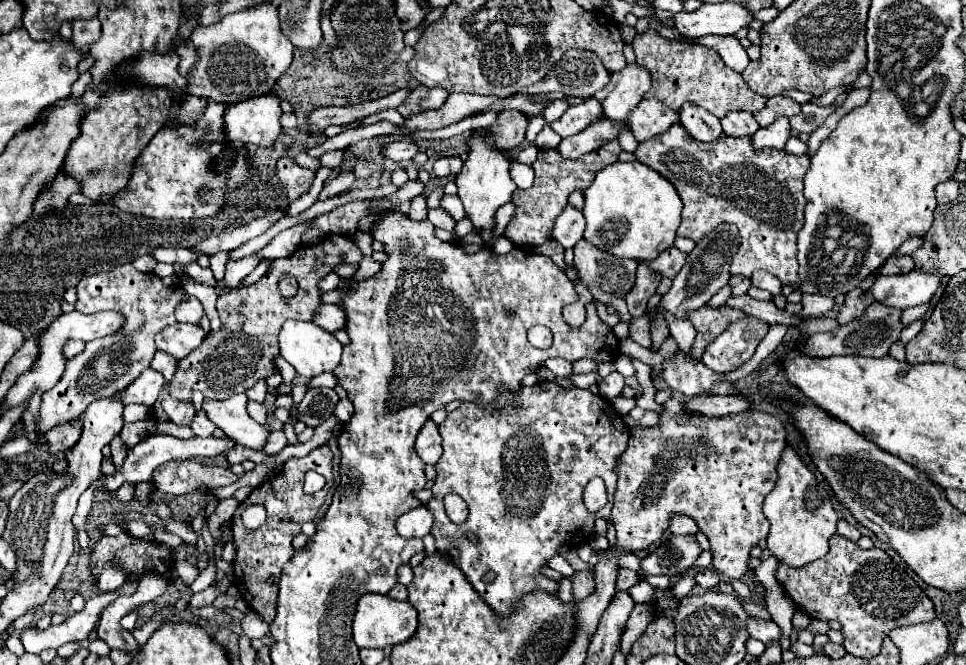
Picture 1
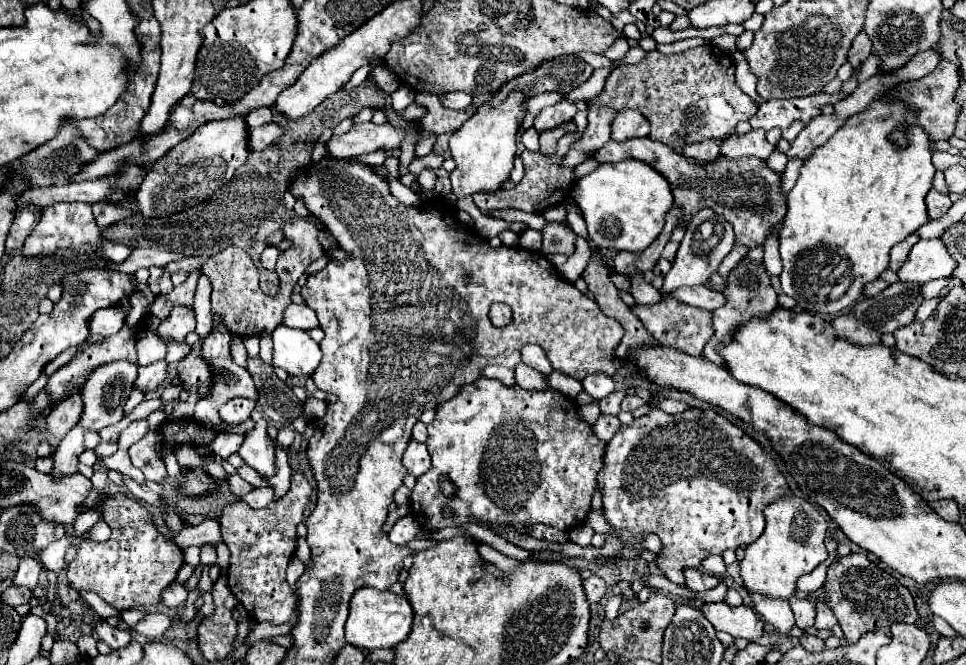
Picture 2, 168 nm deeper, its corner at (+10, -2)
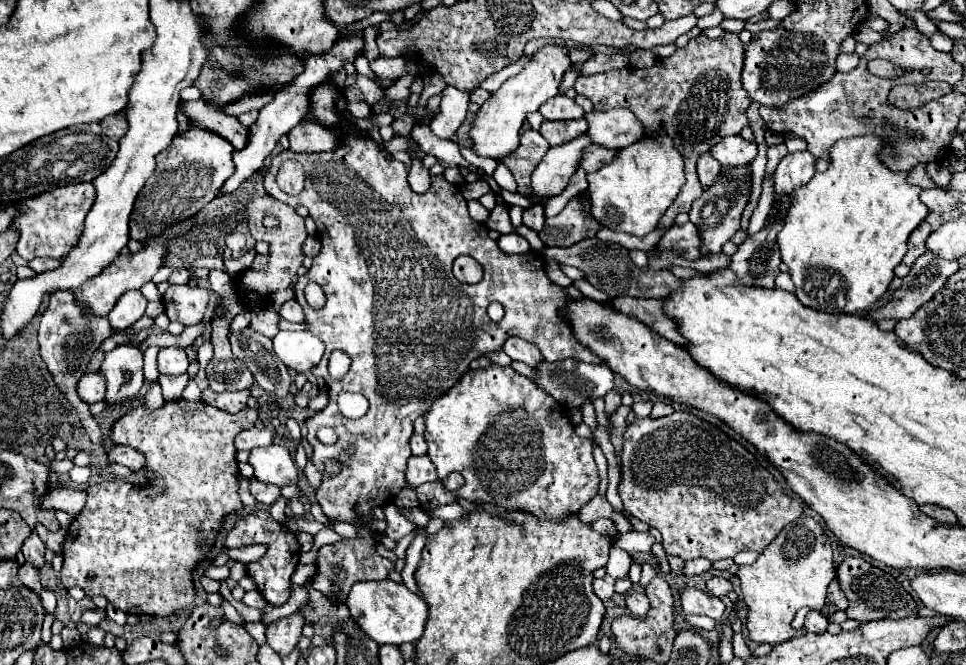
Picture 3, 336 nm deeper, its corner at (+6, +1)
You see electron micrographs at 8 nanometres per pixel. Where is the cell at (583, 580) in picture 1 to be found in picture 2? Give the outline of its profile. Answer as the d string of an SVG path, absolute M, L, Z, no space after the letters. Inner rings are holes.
M592 575L592 577L584 579L584 591L586 591L588 603L598 603L606 593L606 583L604 583L602 577Z

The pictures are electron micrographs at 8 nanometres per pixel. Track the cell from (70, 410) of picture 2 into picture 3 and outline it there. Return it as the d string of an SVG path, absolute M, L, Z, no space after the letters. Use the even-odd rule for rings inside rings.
M98 372L82 376L80 382L78 382L78 396L86 404L100 402L104 398L104 392L106 392L106 386L104 386L102 376Z

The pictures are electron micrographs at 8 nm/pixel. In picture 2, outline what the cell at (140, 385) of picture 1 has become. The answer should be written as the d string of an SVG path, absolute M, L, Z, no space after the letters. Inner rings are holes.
M162 359L162 361L150 363L146 367L140 367L138 369L138 381L136 381L136 385L142 391L154 391L156 387L164 385L166 377L168 377L168 363Z

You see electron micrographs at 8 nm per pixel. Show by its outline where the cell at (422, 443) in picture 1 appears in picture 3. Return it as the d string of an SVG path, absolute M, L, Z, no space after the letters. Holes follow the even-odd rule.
M428 454L424 456L412 456L408 460L408 470L406 470L406 482L412 488L418 488L424 482L434 482L436 480L436 466L434 462L428 458Z

